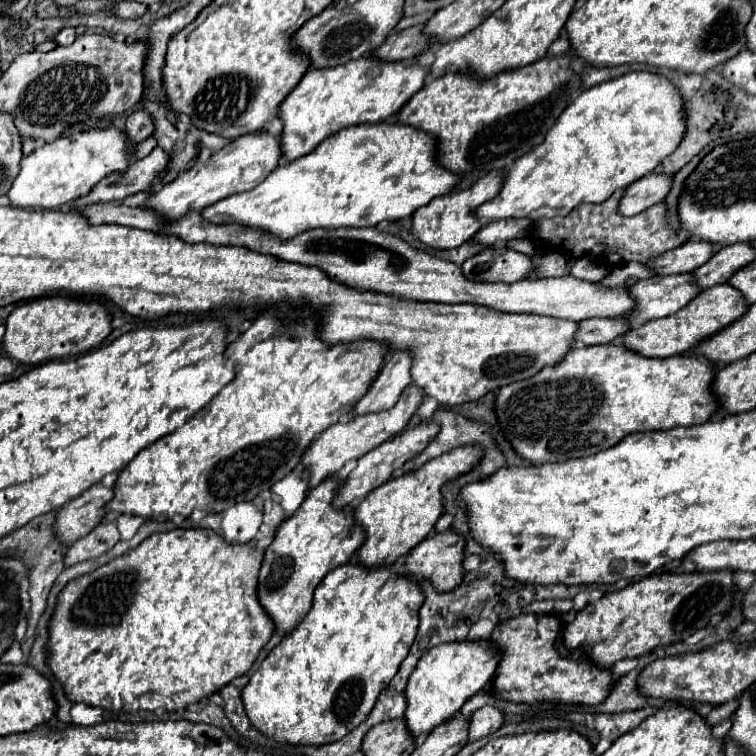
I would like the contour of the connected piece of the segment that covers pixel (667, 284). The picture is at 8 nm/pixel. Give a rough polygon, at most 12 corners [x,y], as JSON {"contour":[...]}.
{"contour":[[690,273],[630,287],[632,325],[674,315],[700,291]]}

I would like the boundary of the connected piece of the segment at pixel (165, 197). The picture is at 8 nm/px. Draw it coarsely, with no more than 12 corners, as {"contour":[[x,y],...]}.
{"contour":[[242,135],[152,193],[168,219],[254,189],[280,165],[278,135]]}

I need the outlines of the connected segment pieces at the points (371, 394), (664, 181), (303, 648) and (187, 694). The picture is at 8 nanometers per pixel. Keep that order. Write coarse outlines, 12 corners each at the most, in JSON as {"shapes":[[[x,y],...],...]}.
{"shapes":[[[394,351],[354,415],[390,409],[412,381],[410,355]],[[650,173],[626,189],[626,217],[664,201],[672,175]],[[390,567],[330,571],[242,689],[260,733],[340,741],[418,631]],[[154,533],[66,585],[74,703],[180,711],[276,627],[264,553]]]}

